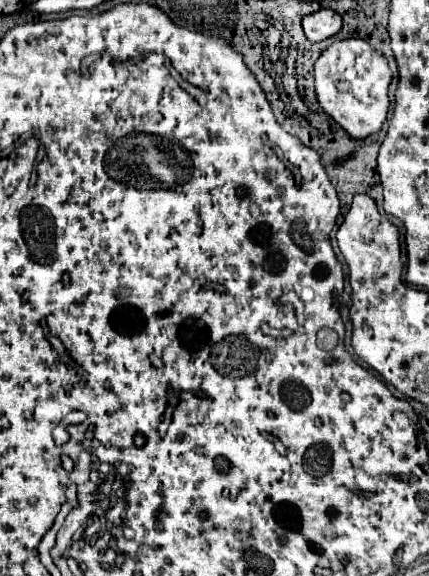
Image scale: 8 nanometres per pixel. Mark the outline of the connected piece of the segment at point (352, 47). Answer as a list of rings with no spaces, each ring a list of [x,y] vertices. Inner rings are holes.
[[[342,39],[334,41],[328,49],[322,51],[314,65],[316,95],[322,109],[350,133],[354,139],[364,139],[380,131],[386,121],[390,99],[388,87],[392,81],[392,71],[386,57],[372,49],[364,39]]]

